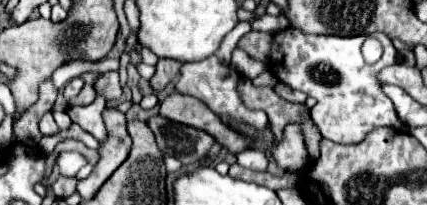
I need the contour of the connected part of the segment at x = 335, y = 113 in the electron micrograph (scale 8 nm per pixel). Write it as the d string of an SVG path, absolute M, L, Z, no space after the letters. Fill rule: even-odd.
M287 28L275 34L275 56L271 58L271 72L293 90L301 90L317 100L317 104L311 108L311 118L319 128L321 136L337 144L355 144L363 140L371 128L379 126L391 126L399 130L403 128L391 98L385 96L385 92L381 90L383 84L377 78L385 66L399 62L399 54L393 48L389 36L375 32L373 38L383 44L383 56L377 64L371 66L363 60L361 54L361 46L365 42L363 34L351 38L311 36L295 28ZM279 52L283 54L281 62Z

